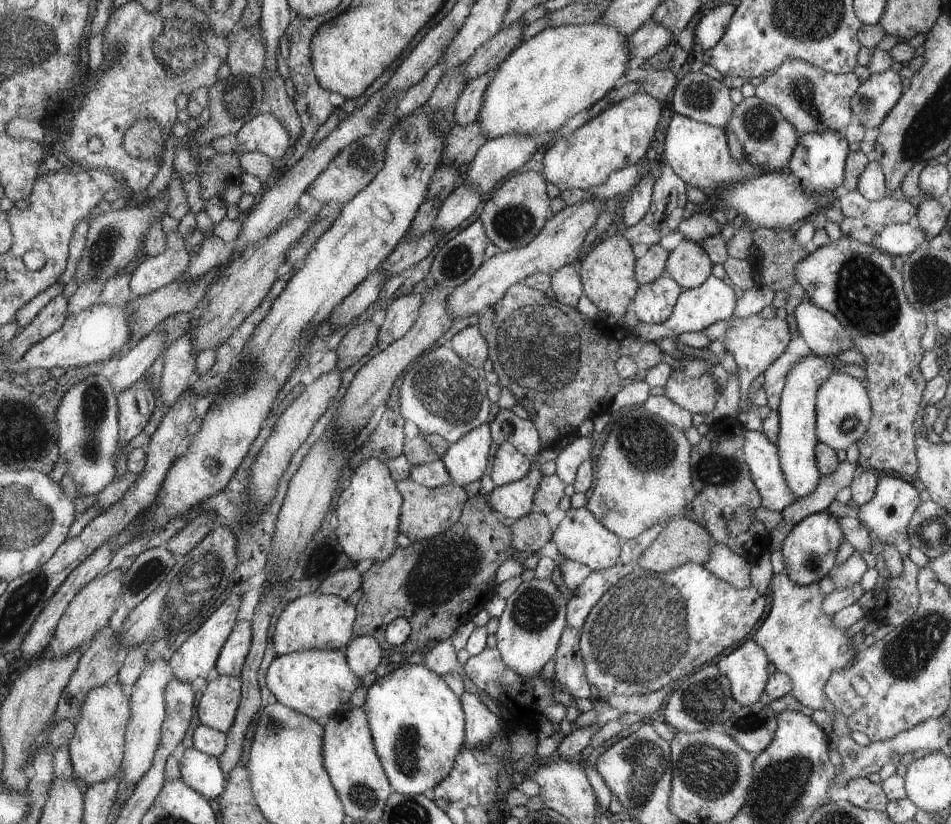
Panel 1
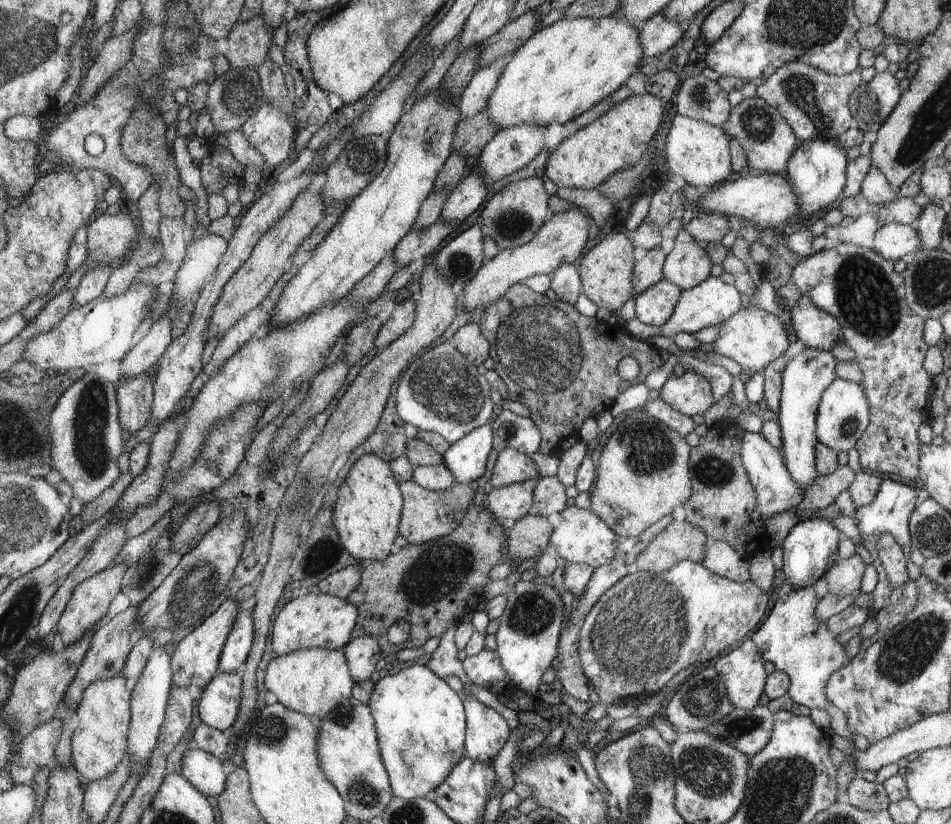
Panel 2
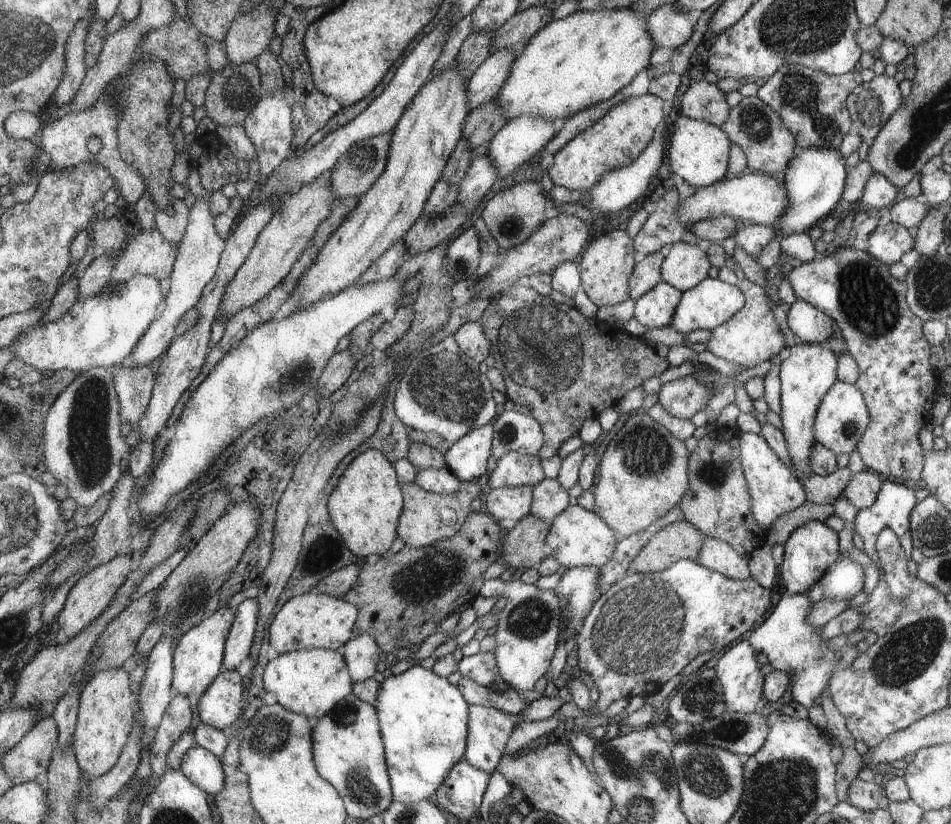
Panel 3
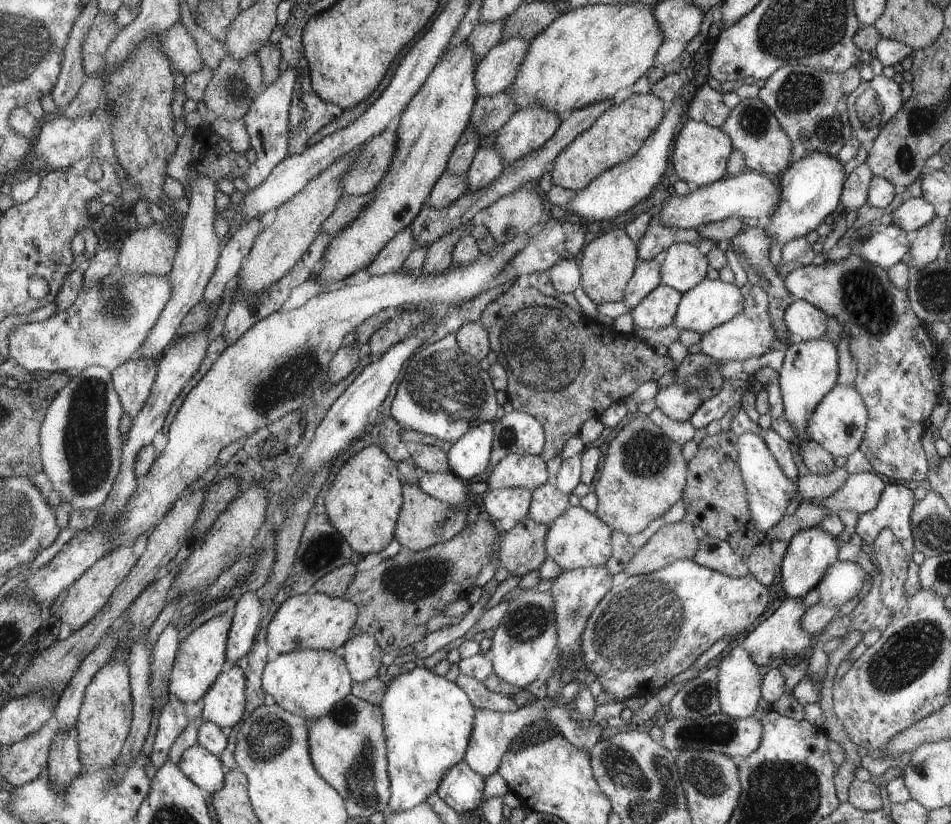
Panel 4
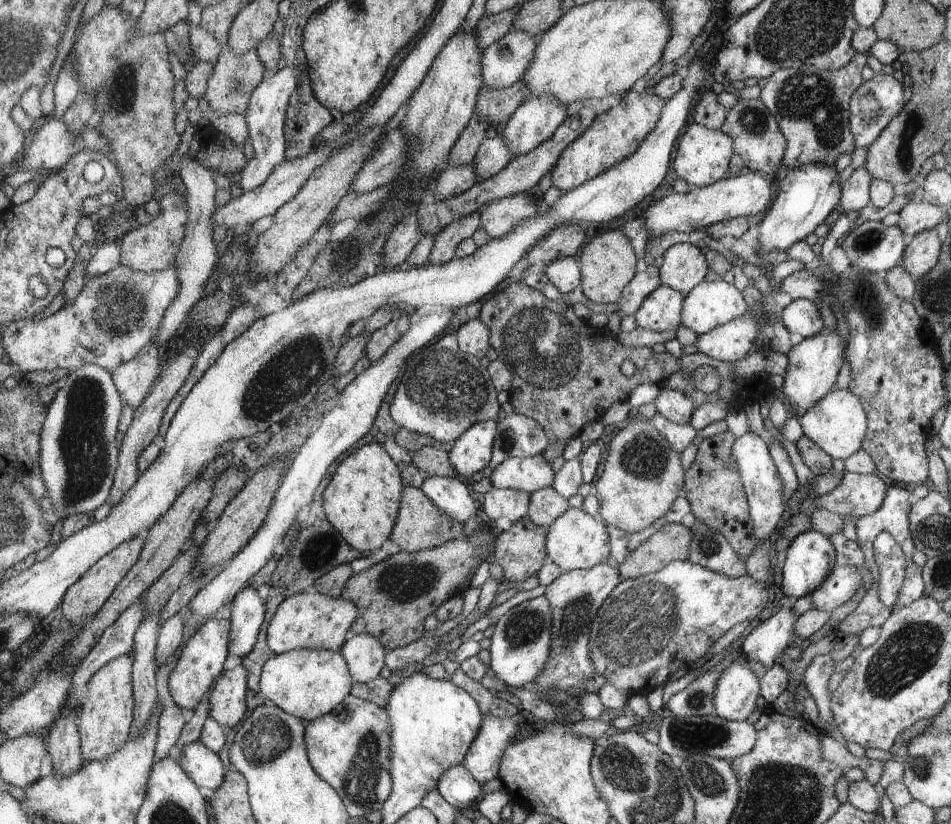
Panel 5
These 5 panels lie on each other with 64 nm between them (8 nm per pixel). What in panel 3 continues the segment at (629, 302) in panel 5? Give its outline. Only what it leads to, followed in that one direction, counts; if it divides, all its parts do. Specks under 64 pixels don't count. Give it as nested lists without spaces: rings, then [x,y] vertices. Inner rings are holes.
[[[658,251],[646,255],[636,264],[634,274],[630,276],[630,297],[634,301],[662,281],[661,264],[664,259]]]

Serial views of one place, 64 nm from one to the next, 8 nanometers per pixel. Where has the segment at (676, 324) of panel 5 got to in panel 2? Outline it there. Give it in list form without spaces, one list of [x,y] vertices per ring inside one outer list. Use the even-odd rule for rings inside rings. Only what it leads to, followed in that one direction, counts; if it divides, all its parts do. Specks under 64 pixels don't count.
[[[662,277],[662,280],[634,296],[635,317],[644,324],[659,327],[674,314],[679,299],[679,285]]]

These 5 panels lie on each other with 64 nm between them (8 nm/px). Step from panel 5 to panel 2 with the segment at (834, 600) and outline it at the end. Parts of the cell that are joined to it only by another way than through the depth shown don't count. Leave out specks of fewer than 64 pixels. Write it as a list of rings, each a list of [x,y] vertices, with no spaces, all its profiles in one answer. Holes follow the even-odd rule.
[[[854,554],[847,559],[837,559],[834,566],[824,576],[833,595],[846,596],[861,588],[867,564],[860,555]]]

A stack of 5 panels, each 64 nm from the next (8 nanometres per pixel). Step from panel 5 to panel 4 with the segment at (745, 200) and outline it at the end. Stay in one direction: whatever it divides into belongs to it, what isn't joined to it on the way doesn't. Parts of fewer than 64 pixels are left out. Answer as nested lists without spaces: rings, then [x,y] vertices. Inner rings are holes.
[[[748,170],[736,176],[725,176],[715,183],[693,188],[687,196],[672,194],[664,204],[659,217],[665,225],[681,229],[697,229],[703,224],[723,221],[730,217],[757,218],[768,226],[775,210],[782,203],[782,188],[768,178],[767,173]]]

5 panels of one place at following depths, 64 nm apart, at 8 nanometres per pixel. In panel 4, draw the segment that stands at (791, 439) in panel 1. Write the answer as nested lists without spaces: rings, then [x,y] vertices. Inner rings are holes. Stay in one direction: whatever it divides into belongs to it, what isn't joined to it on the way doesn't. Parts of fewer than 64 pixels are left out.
[[[826,338],[792,343],[785,348],[785,359],[780,371],[778,371],[778,382],[783,400],[783,417],[795,430],[796,436],[792,443],[795,444],[799,454],[801,454],[801,444],[806,439],[810,439],[807,436],[807,426],[812,413],[838,383],[838,369],[837,346],[835,342],[830,342]]]

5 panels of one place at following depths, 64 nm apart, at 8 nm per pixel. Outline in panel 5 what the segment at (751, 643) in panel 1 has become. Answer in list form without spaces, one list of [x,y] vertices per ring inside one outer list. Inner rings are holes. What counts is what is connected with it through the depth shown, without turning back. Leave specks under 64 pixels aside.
[[[740,653],[720,673],[714,692],[714,714],[724,720],[746,720],[756,708],[761,685],[748,659]]]

